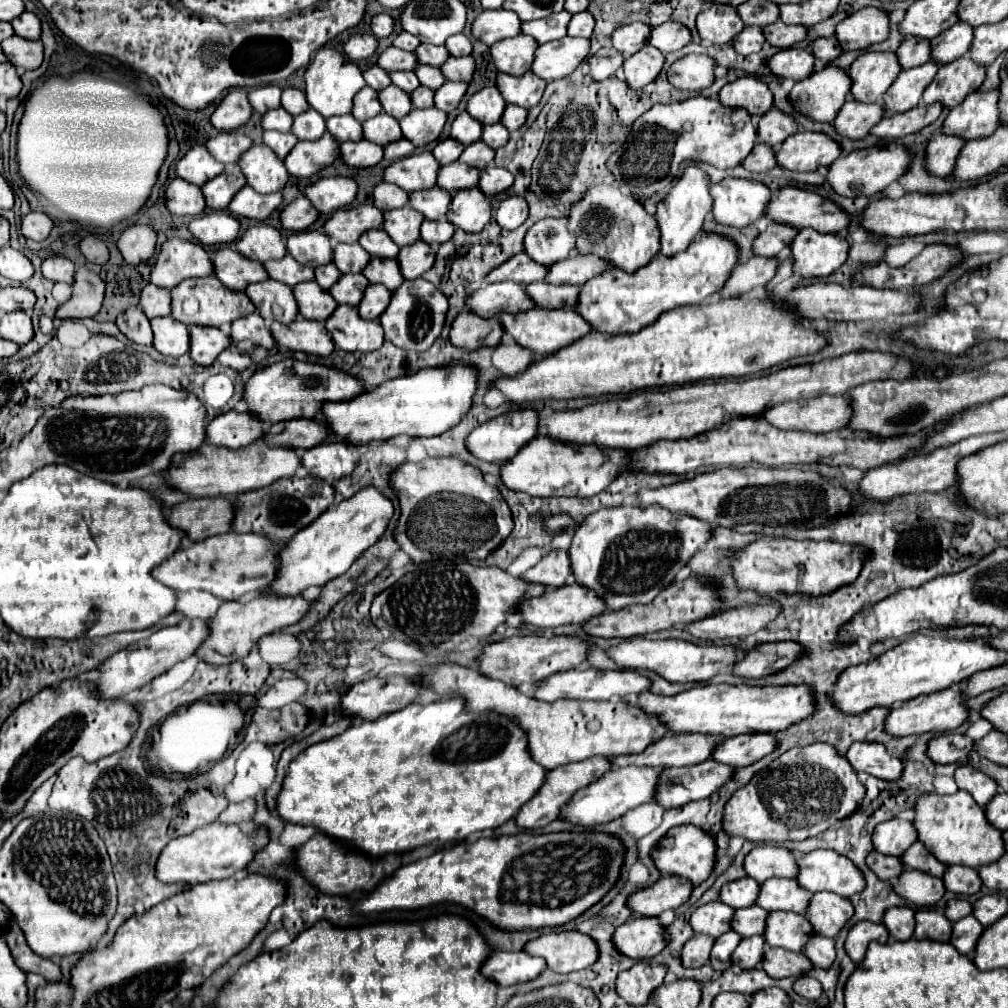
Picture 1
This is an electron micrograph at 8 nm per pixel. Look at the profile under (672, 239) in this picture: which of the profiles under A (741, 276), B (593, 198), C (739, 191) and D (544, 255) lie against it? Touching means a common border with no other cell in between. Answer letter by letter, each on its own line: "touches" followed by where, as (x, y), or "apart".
A: apart
B: touches (659, 234)
C: touches (711, 200)
D: apart

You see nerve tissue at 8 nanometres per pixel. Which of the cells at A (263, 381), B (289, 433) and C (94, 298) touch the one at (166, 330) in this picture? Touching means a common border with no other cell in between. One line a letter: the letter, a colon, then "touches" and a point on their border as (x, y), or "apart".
A: apart
B: apart
C: apart

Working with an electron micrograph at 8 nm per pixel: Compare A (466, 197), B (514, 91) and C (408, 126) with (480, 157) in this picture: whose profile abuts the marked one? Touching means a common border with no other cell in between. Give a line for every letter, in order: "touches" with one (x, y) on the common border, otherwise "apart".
A: apart
B: apart
C: apart

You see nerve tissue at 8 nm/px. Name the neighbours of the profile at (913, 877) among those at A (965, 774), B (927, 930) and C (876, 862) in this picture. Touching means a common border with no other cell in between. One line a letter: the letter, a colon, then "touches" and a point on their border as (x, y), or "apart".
A: apart
B: touches (923, 907)
C: touches (898, 875)

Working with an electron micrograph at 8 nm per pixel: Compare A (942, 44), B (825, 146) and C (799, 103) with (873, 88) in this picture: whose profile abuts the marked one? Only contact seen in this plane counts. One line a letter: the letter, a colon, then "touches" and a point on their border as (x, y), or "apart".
A: apart
B: apart
C: touches (851, 83)

